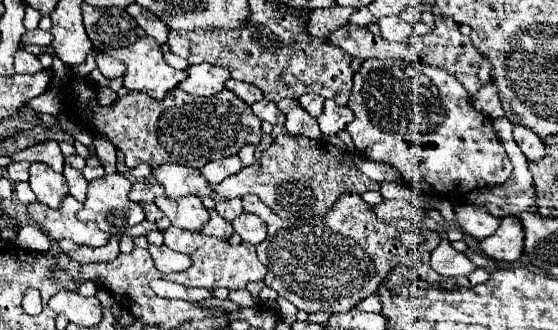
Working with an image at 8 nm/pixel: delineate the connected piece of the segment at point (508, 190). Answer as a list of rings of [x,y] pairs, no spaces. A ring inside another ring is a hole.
[[[507,117],[495,119],[493,125],[495,125],[497,137],[499,137],[501,143],[505,145],[505,151],[507,151],[511,163],[515,165],[515,179],[511,181],[511,185],[507,183],[507,185],[501,185],[501,187],[489,187],[489,189],[471,191],[471,193],[467,195],[467,201],[469,201],[469,203],[475,203],[475,205],[485,205],[485,207],[489,209],[489,213],[495,215],[495,217],[511,217],[511,215],[519,215],[519,213],[523,213],[523,211],[537,213],[537,209],[535,209],[535,185],[533,185],[533,177],[531,177],[531,171],[529,171],[529,167],[527,167],[527,159],[523,157],[519,145],[517,145],[515,139],[511,137],[511,135],[513,135],[513,133],[511,133],[513,125],[511,125],[511,121],[509,121]]]

